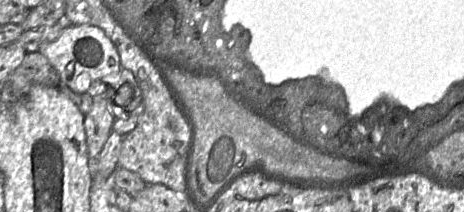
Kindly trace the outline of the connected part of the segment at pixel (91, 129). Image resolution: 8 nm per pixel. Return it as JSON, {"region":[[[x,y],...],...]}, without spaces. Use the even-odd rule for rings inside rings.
{"region":[[[93,97],[90,111],[84,115],[87,152],[90,160],[95,160],[100,154],[110,133],[114,117],[108,109],[104,97]]]}

